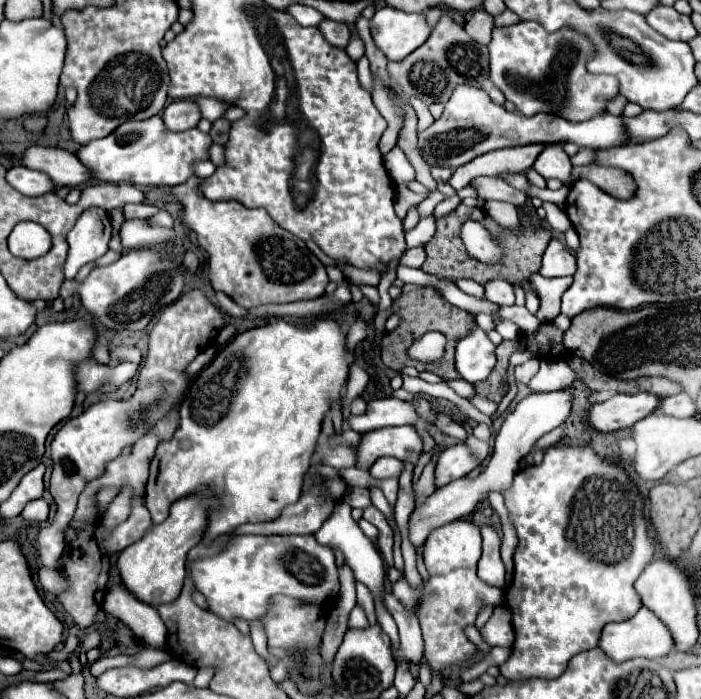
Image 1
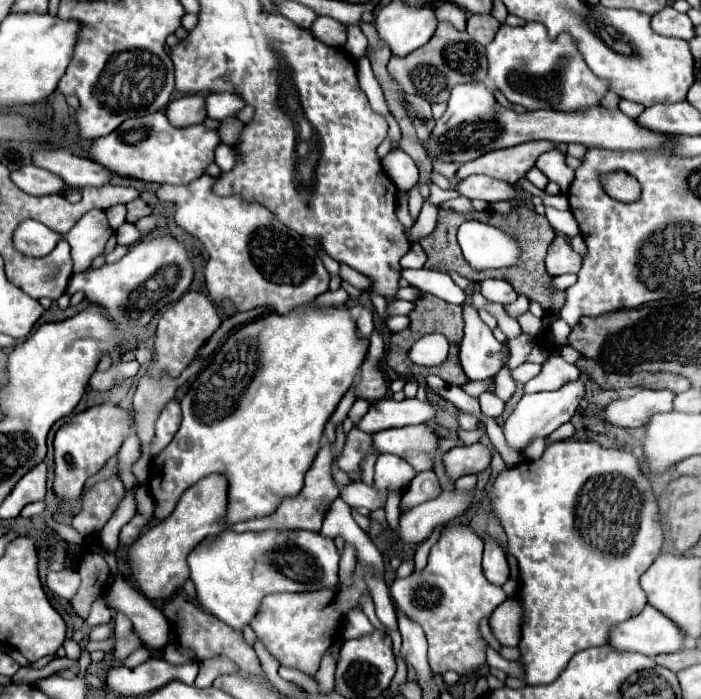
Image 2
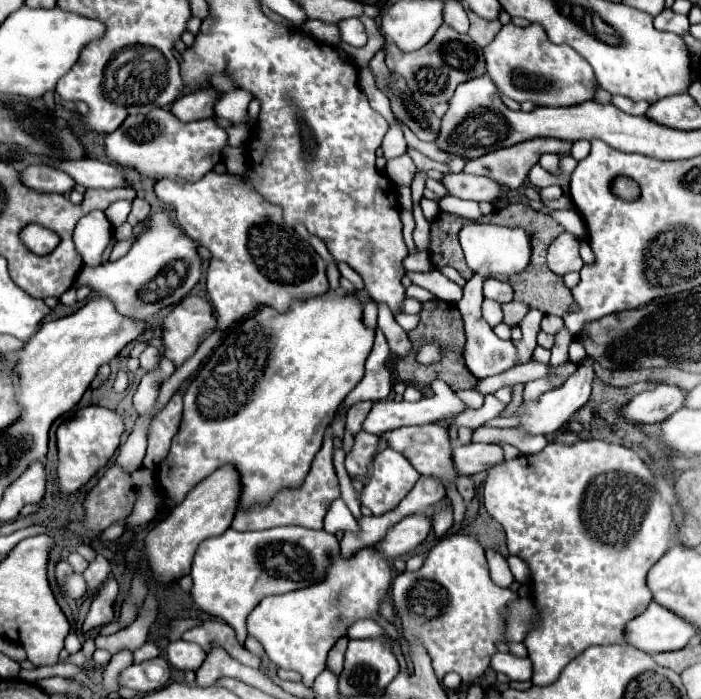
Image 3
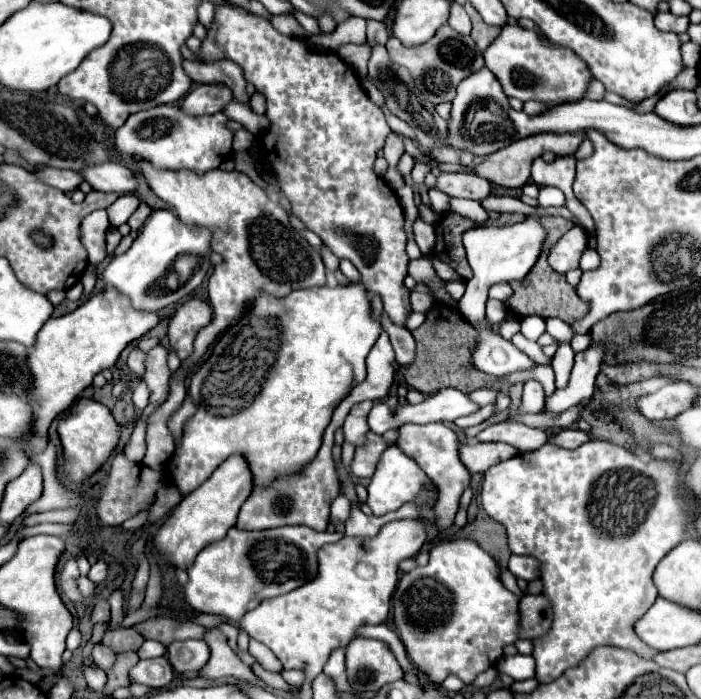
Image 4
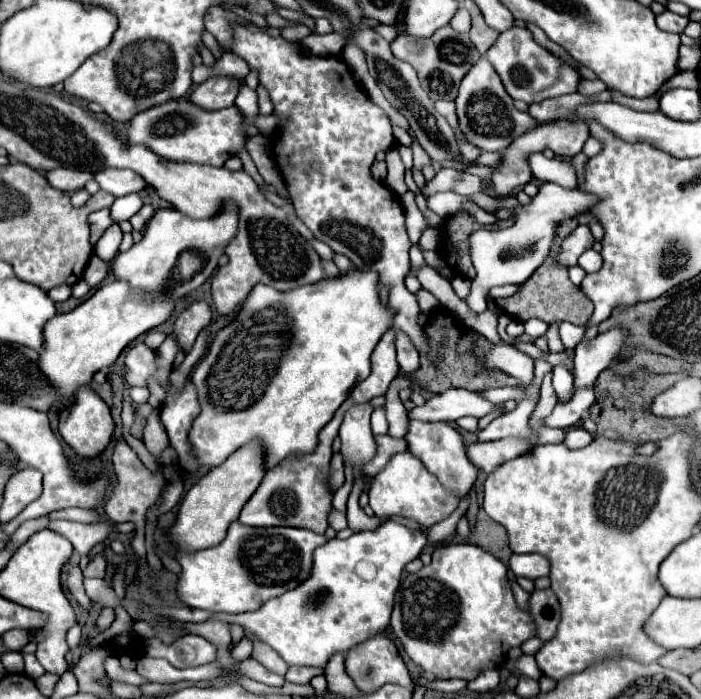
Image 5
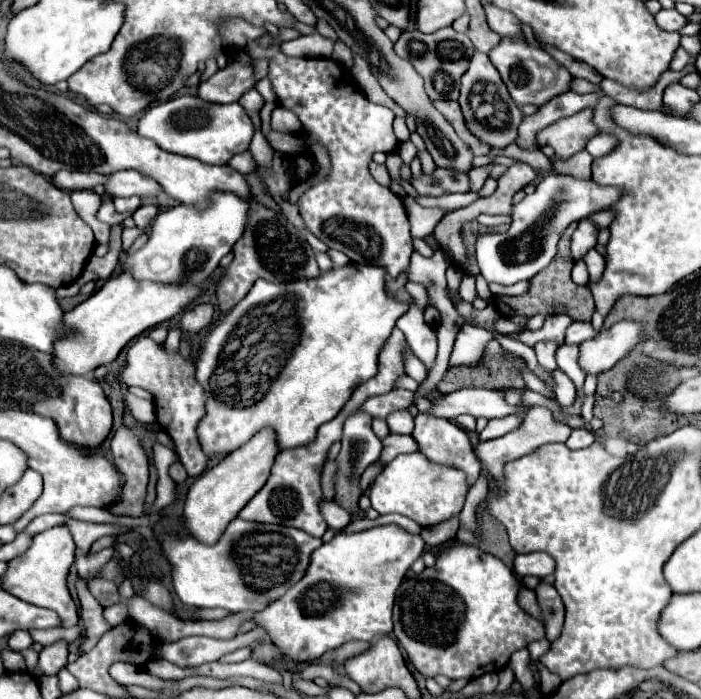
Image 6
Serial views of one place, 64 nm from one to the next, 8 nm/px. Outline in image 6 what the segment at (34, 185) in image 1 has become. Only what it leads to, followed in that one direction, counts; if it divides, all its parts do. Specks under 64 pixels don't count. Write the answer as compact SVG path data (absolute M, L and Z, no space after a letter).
M60 170L52 182L62 188L62 190L86 190L86 188L94 188L96 184L104 184L104 180L108 180L108 176L104 174L96 174L96 172L68 172L68 170Z

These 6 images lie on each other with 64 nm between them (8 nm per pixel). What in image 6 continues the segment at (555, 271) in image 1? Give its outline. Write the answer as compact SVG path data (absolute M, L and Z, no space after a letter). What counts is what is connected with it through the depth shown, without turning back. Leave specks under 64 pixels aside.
M590 218L580 220L580 224L578 224L578 228L572 236L572 256L574 256L574 260L580 260L590 248L596 246L598 232L600 232L600 226L596 226Z

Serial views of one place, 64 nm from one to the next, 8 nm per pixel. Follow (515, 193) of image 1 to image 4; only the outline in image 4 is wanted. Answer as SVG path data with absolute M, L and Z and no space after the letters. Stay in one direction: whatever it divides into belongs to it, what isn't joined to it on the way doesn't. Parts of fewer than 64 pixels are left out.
M440 172L434 188L446 192L452 198L472 198L472 200L482 200L492 190L488 180L468 172Z

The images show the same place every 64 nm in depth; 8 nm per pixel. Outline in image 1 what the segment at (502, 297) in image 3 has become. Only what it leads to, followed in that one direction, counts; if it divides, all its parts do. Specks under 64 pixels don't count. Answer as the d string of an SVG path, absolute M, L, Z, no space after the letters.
M490 280L488 284L484 284L484 296L500 306L510 306L514 304L514 286L506 280Z

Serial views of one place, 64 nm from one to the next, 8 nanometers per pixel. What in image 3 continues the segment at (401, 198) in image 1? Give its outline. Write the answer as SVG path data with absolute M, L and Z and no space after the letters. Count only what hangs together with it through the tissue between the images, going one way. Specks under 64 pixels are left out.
M403 209L400 211L400 219L402 220L403 224L403 237L406 246L408 246L408 252L410 252L410 254L414 254L414 252L416 252L416 244L414 244L412 235L415 228L413 214L410 211Z

